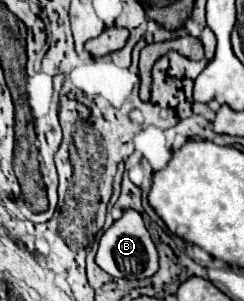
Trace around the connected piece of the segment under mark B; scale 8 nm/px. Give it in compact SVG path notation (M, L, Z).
M126 210L120 220L116 220L102 236L96 264L116 278L148 278L158 270L158 252L144 226L142 216L136 210Z

